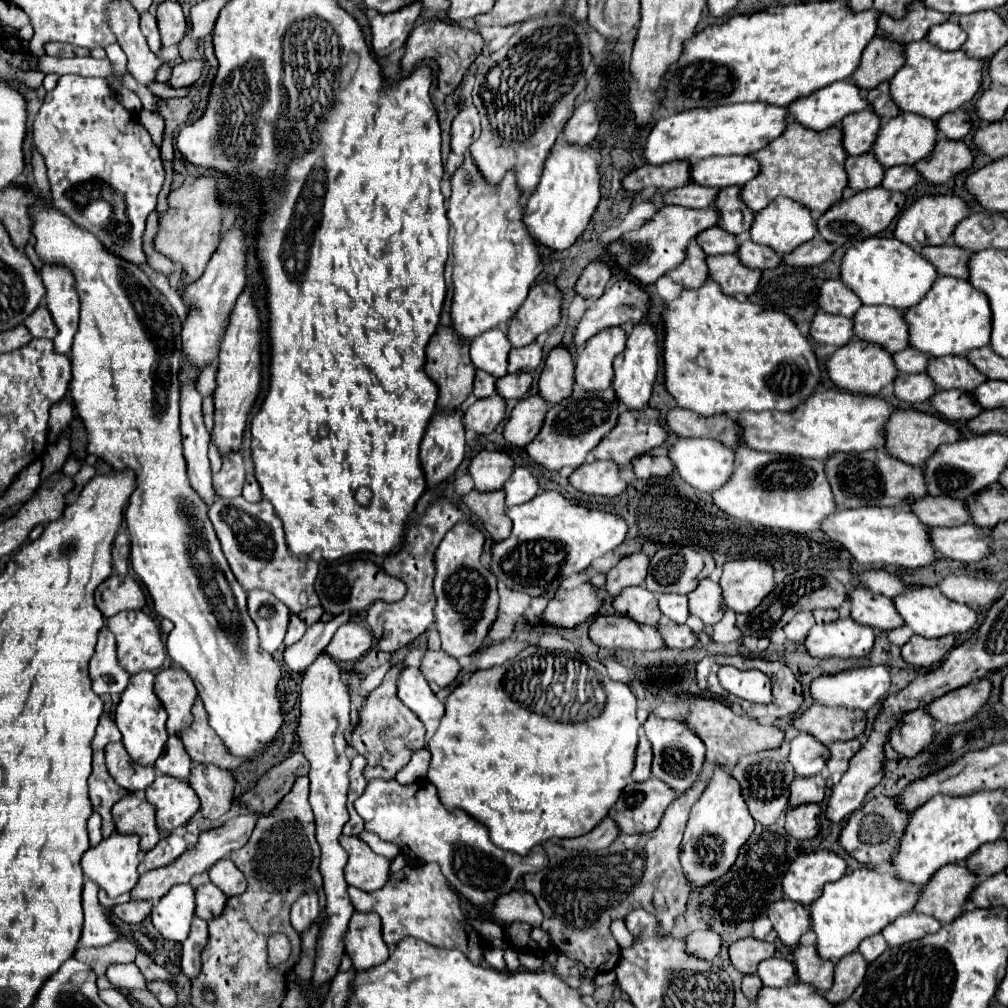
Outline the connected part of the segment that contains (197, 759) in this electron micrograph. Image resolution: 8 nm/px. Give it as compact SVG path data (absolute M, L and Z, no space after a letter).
M199 698L195 700L193 716L195 716L193 724L187 730L183 730L179 738L183 740L187 754L191 756L195 764L213 764L223 770L231 770L245 762L245 760L237 760L235 756L231 756L225 744L219 740L219 736L215 736L215 730L209 726L207 712Z

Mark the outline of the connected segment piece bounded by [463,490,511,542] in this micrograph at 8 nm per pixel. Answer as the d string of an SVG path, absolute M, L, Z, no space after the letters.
M471 490L469 494L463 496L463 502L473 514L477 514L483 520L487 532L493 536L495 542L501 542L511 534L511 520L505 514L503 490L499 492Z

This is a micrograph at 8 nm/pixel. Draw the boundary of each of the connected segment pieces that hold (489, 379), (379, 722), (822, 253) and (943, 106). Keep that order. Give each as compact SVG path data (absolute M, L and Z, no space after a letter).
M477 370L475 384L473 384L473 396L475 396L475 398L489 398L489 396L495 394L495 390L497 390L495 382L497 382L495 376L491 376L489 372Z
M399 662L395 666L389 668L389 672L385 674L381 686L377 686L367 700L363 702L361 710L359 710L359 722L351 734L351 746L363 754L367 758L367 766L363 770L367 780L373 778L381 778L381 780L393 780L393 776L407 766L407 762L411 760L411 754L419 748L423 748L425 740L425 728L421 724L421 720L399 700L397 696L397 680L399 680L399 672L403 670L403 666L407 666L405 662Z
M815 236L813 240L801 244L795 252L785 254L783 260L789 266L817 266L817 264L823 264L825 260L829 260L833 252L835 252L835 248L831 242L825 242L821 236Z
M919 40L915 44L905 46L905 58L907 58L905 66L901 66L897 74L891 78L891 98L901 110L903 108L935 108L935 110L921 110L913 114L927 116L937 122L943 114L955 112L965 102L969 102L981 88L985 60L971 58L965 50L947 52L929 44L927 40Z

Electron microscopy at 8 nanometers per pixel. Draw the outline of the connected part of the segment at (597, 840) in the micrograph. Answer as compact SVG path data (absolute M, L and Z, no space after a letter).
M605 818L591 832L583 834L579 838L559 840L559 846L567 848L567 850L591 850L591 852L595 852L595 850L607 848L617 836L619 836L619 830L615 826L615 820Z

